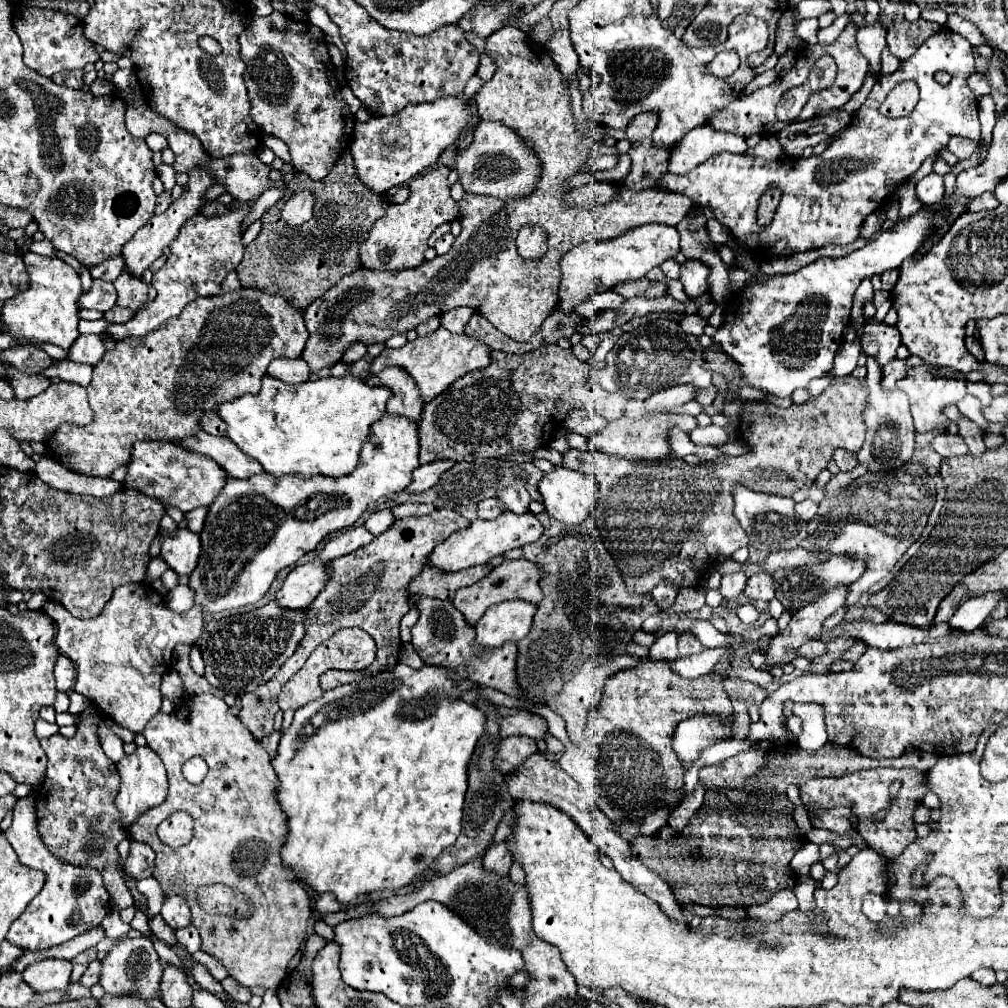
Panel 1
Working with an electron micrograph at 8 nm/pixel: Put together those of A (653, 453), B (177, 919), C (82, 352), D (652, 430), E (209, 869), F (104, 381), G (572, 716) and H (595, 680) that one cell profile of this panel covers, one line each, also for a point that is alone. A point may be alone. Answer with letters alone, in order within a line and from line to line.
A D
B
C
E
F
G H

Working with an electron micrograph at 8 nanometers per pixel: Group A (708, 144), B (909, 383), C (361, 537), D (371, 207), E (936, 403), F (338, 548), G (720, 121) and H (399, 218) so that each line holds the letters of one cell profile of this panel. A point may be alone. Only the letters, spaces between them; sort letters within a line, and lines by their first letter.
A
B E
C F
D
G
H

